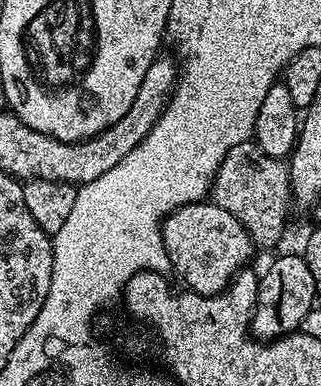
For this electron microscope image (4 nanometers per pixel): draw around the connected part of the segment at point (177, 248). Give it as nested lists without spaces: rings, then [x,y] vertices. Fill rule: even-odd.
[[[213,200],[193,202],[187,206],[177,206],[168,217],[162,219],[162,240],[166,255],[173,273],[178,273],[187,282],[189,289],[196,294],[218,294],[230,285],[238,271],[247,265],[250,253],[256,250],[254,241],[248,236],[244,224],[232,216],[232,212],[224,212]]]

